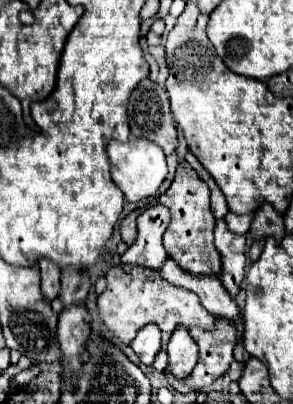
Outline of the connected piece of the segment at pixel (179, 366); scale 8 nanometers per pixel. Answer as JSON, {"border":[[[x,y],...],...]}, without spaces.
{"border":[[[181,326],[173,332],[169,346],[167,346],[167,354],[169,354],[169,364],[165,370],[171,376],[175,376],[177,380],[187,378],[191,374],[191,370],[195,368],[197,358],[199,358],[197,344],[189,336],[189,332]]]}

